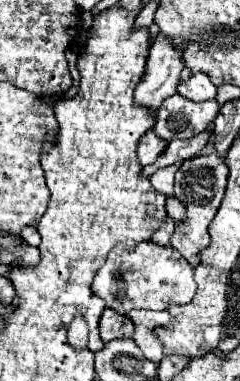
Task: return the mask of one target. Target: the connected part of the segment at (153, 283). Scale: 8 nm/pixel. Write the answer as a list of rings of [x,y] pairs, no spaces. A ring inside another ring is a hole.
[[[151,240],[137,244],[131,252],[115,248],[93,280],[93,292],[105,300],[107,308],[125,314],[133,308],[167,310],[169,306],[187,304],[193,300],[195,290],[193,266],[181,256],[181,252],[171,246],[157,246]]]

